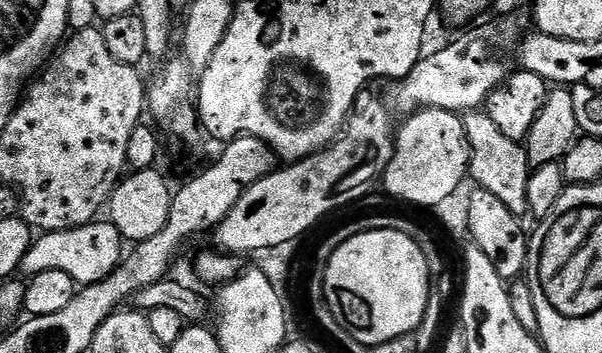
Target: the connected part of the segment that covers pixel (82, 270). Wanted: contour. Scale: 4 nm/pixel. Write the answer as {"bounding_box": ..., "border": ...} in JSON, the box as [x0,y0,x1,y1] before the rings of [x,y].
{"bounding_box":[20,221,123,287],"border":[[[94,221],[87,225],[79,225],[75,229],[38,234],[23,257],[20,274],[32,277],[44,271],[58,271],[67,273],[67,277],[74,279],[81,287],[91,285],[95,281],[103,281],[121,265],[123,240],[112,221],[101,222]]]}

